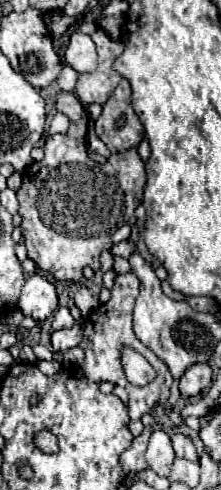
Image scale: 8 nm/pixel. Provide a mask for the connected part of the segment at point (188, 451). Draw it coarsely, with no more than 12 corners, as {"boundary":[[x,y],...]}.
{"boundary":[[173,432],[177,456],[199,460],[195,444],[187,434]]}

